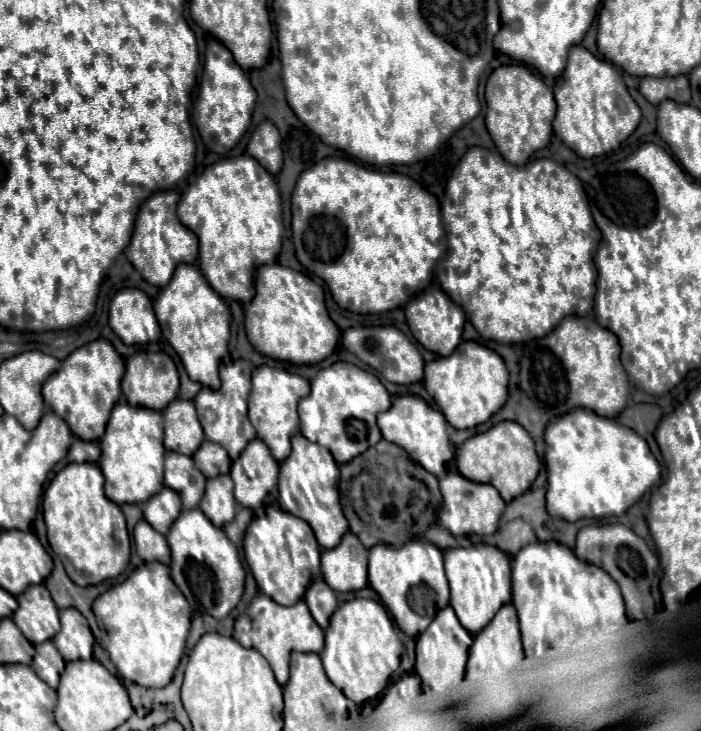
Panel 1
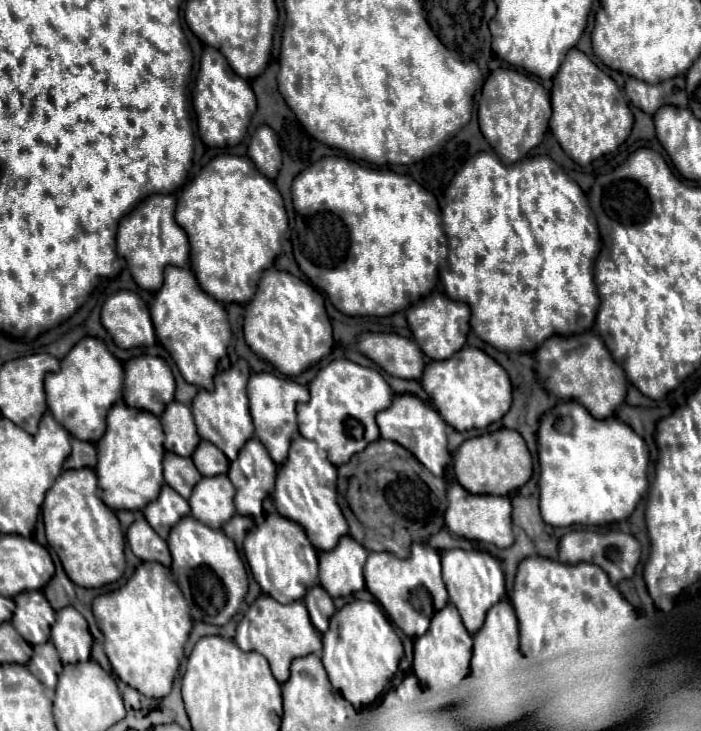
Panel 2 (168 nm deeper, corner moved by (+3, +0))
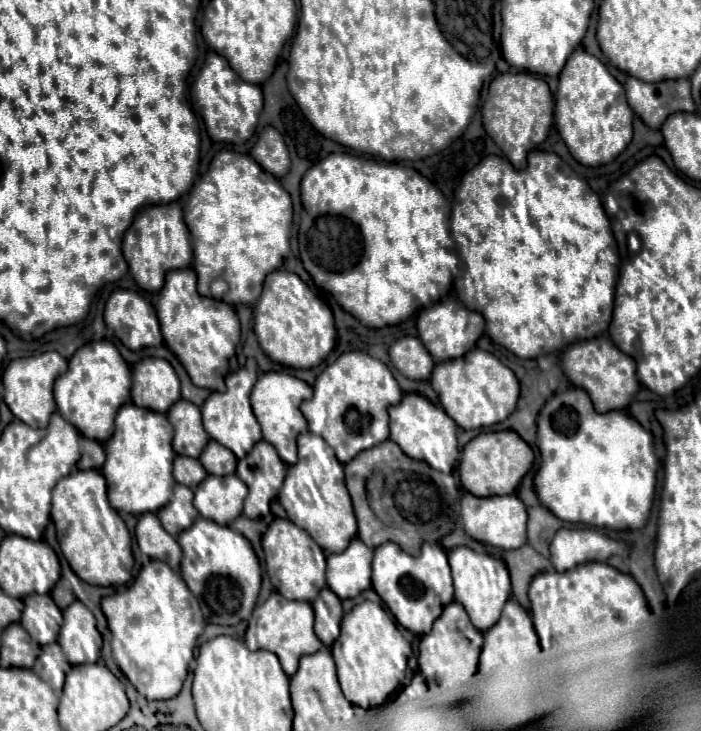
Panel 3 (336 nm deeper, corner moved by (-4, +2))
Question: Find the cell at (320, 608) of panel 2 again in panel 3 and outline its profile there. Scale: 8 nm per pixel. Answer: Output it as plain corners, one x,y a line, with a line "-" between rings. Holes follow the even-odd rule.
324,587
320,595
312,601
312,607
316,613
316,625
314,625
316,635
324,645
332,645
340,633
340,619
342,619
340,599
328,587

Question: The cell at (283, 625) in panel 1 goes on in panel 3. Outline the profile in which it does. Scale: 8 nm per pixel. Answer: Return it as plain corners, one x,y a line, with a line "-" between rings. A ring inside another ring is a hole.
272,593
264,605
254,609
254,615
256,615
256,637
260,649
276,653
288,677
296,673
302,655
316,653
324,647
314,633
314,611
312,605
306,601
290,601
284,599
280,593

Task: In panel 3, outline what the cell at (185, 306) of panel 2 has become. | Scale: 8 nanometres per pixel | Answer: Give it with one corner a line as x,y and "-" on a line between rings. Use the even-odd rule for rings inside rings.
188,267
180,271
168,271
168,279
156,303
156,313
166,345
176,353
192,383
212,391
224,391
229,359
234,355
240,339
240,325
234,307
224,301
202,297
196,291
196,273

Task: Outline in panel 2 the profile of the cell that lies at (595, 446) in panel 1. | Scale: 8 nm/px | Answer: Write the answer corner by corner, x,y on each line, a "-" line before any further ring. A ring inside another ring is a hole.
561,401
551,411
547,411
537,429
539,443
539,501
541,517
553,527
569,525
607,525
627,519
643,493
647,491
647,465
649,451
645,441
619,419
595,419
579,401

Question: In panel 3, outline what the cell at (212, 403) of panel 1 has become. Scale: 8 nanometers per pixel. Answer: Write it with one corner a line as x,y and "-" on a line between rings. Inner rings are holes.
254,365
242,367
226,377
228,389
224,393
212,393
202,405
202,421
204,421
206,433
212,439
216,439
218,443
222,443
224,447
228,447
238,459
244,459
244,455
248,455
248,451
254,447
254,443
258,443
262,439
260,425
252,413
252,405
248,403
248,395
252,391
254,383
256,383
256,367

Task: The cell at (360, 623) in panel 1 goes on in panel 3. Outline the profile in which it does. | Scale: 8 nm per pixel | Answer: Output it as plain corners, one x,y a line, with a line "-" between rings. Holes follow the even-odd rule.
364,601
346,613
340,627
340,637
330,649
346,699
364,709
382,705
404,679
406,663
413,653
410,643
402,637
390,613
380,603
372,601

